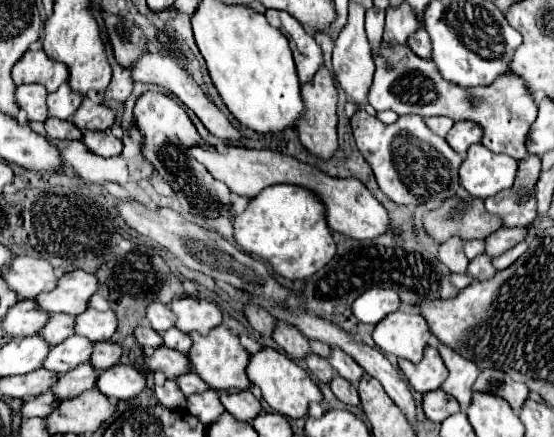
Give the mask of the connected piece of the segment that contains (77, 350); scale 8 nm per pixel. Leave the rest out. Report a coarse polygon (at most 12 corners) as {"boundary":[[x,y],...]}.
{"boundary":[[72,335],[52,347],[44,367],[66,373],[88,363],[94,343]]}

